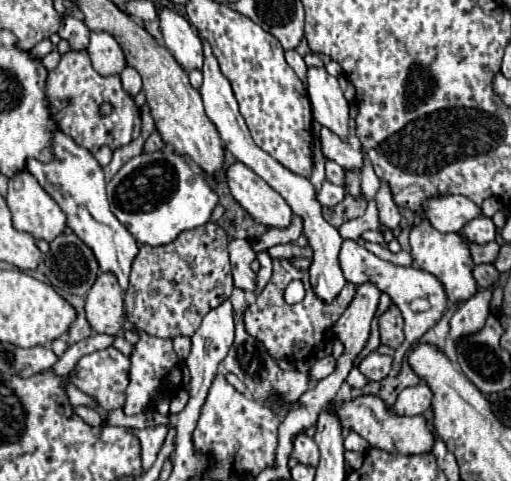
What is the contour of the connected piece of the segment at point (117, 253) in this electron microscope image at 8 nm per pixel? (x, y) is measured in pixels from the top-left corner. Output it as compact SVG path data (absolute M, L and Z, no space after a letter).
M62 132L54 134L52 148L54 148L56 160L48 164L38 162L38 160L28 160L26 164L28 172L38 180L38 184L56 200L56 204L68 216L68 226L74 230L74 234L86 246L92 248L100 264L100 270L114 272L120 286L126 290L130 266L138 254L138 244L132 238L132 234L126 230L126 226L120 224L118 218L110 212L102 166L96 162L96 158L86 148L78 146L70 136Z

